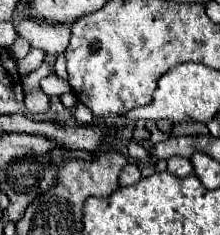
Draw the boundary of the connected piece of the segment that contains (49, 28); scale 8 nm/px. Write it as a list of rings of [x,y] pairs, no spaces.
[[[22,19],[16,25],[20,37],[28,39],[32,47],[46,51],[48,55],[58,55],[68,47],[70,23],[46,23],[36,19]]]

